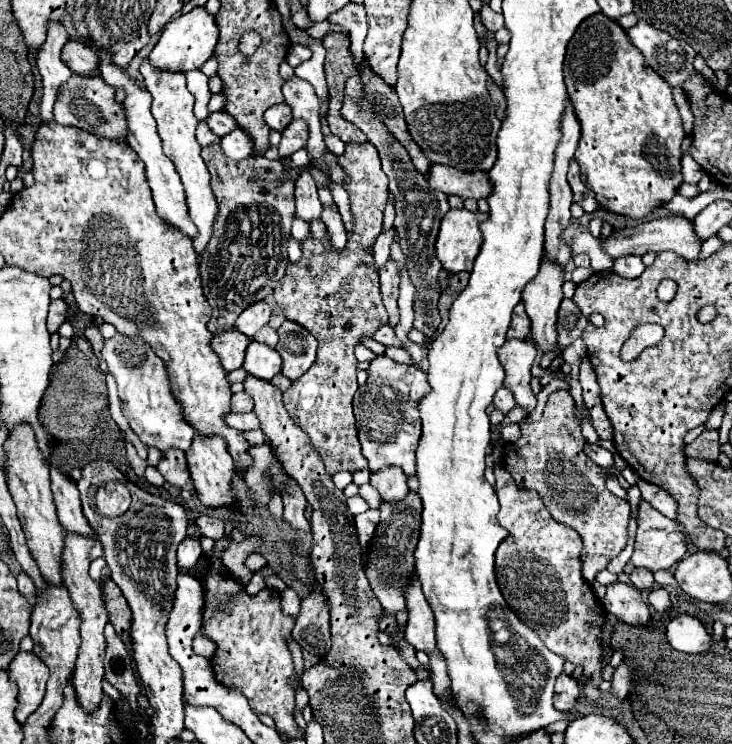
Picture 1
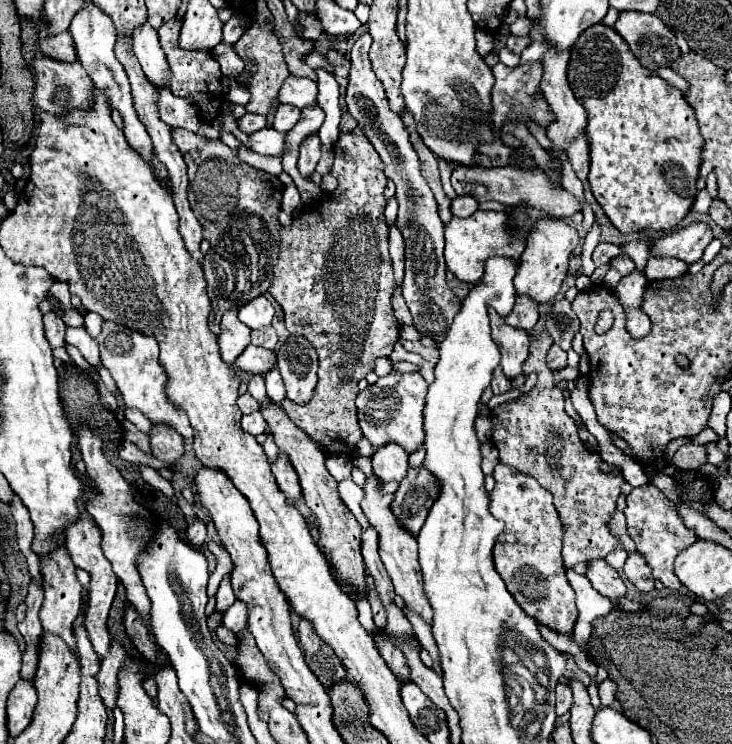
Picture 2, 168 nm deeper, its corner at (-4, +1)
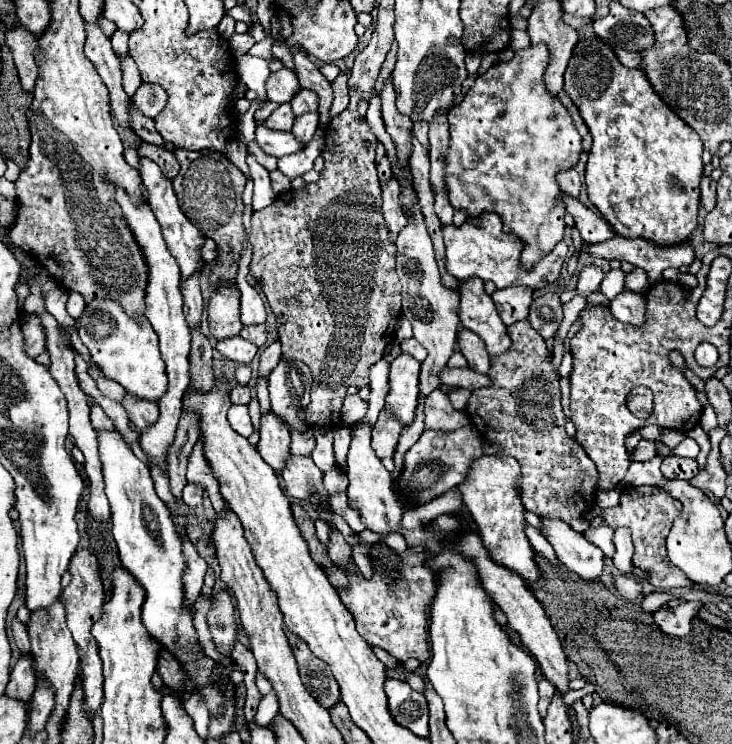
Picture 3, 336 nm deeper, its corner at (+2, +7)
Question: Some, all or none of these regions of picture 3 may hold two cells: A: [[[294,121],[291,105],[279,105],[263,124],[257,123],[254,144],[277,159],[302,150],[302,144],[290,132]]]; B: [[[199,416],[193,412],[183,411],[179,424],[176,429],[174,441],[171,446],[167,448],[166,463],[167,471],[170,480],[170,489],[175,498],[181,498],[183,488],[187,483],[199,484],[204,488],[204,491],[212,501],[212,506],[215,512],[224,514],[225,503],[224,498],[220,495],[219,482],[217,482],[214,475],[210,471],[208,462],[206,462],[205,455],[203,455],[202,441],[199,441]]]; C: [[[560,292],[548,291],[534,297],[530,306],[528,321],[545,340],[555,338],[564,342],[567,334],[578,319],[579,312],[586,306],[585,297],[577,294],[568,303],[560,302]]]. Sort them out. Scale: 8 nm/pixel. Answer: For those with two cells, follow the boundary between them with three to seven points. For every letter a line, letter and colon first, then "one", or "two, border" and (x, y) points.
A: two, border (263, 124), (274, 130), (289, 131)
B: two, border (198, 440), (187, 456), (185, 469), (185, 480), (187, 482)
C: two, border (563, 304), (563, 317), (560, 326), (553, 335), (554, 337)

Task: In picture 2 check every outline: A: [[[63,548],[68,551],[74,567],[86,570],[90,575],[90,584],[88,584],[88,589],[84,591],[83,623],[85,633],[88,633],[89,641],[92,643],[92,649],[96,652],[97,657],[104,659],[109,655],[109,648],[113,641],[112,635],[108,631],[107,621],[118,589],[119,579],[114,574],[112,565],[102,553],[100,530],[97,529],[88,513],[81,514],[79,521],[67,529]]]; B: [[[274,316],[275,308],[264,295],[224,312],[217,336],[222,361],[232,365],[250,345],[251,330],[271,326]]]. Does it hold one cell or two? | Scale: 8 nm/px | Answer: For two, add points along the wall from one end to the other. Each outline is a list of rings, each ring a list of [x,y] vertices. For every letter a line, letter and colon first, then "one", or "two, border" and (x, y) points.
A: one
B: two, border (239, 307), (238, 318), (250, 331)

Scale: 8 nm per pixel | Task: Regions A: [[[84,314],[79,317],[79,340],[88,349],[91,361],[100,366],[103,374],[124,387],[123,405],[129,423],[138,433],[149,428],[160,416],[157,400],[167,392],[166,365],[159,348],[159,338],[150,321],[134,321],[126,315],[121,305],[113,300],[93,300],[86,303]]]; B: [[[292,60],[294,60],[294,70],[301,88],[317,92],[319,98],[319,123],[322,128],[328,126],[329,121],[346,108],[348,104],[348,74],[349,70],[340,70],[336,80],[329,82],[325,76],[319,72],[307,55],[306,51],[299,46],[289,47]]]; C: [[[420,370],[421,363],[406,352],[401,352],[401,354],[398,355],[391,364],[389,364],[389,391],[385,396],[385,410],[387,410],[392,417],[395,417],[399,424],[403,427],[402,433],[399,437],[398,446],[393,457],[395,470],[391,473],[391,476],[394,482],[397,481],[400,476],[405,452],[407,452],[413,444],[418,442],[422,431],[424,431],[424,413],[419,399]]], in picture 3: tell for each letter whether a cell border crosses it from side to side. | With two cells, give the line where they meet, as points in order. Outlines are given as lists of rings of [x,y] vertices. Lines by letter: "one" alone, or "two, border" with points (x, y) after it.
A: two, border (126, 393), (141, 397), (156, 402)
B: two, border (331, 83), (332, 100), (328, 111), (328, 115), (331, 118)
C: two, border (419, 401), (413, 421), (403, 427)

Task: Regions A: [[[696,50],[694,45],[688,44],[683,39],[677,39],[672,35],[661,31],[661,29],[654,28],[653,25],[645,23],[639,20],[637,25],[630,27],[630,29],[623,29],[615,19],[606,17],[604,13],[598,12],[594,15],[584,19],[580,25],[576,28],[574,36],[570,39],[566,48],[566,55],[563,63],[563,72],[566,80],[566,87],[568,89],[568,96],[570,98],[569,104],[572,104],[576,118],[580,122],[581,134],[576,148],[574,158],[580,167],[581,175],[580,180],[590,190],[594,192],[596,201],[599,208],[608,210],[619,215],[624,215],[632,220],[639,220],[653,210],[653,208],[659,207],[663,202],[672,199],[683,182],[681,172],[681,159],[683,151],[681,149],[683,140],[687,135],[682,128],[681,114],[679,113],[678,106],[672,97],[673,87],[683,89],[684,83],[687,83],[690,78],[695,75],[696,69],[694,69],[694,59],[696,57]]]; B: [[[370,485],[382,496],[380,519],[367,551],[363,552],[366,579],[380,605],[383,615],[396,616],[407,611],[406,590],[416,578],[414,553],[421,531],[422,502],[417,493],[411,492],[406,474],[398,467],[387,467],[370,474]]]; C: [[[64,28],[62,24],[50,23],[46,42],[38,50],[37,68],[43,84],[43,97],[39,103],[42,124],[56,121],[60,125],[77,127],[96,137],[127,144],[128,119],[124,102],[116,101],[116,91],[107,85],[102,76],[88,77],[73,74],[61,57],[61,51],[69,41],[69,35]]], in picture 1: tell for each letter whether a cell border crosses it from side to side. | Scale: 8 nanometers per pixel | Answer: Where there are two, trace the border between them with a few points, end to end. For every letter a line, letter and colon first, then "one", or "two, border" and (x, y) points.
A: two, border (626, 30), (629, 41), (641, 53), (646, 63), (671, 87)
B: two, border (410, 491), (402, 501), (383, 502)
C: two, border (73, 74), (59, 90), (52, 110), (53, 120)

